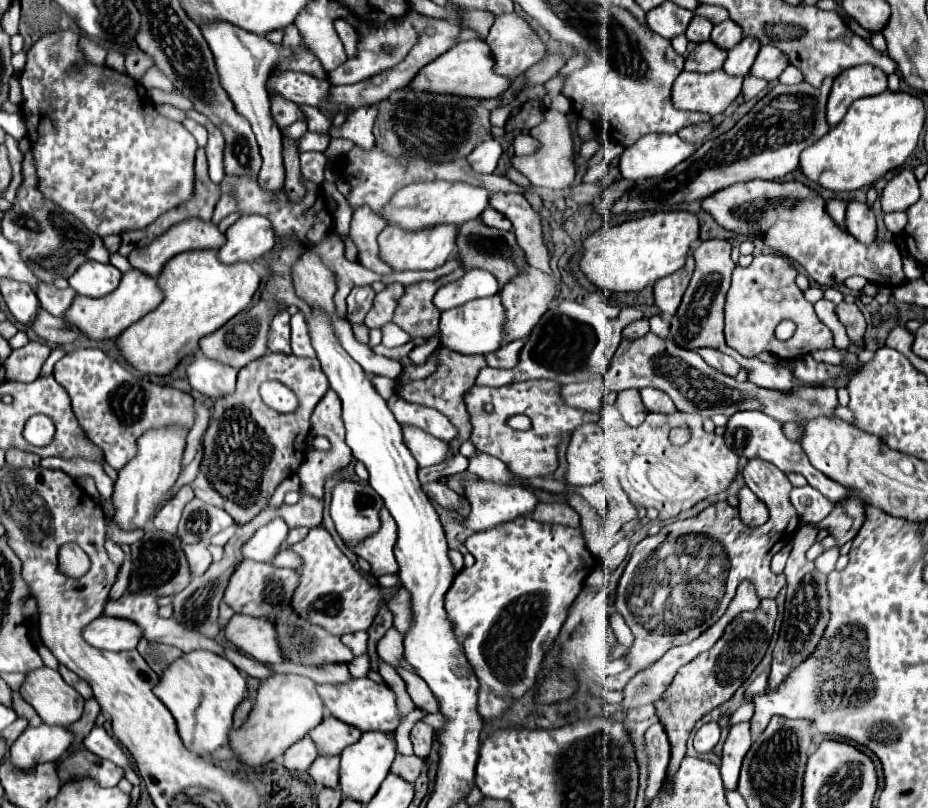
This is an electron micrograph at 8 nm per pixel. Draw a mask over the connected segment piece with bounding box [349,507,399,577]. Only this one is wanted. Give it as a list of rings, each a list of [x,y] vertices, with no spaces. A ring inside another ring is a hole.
[[[385,507],[380,510],[379,521],[381,527],[373,535],[349,547],[357,557],[369,561],[373,577],[399,571],[397,561],[393,557],[393,545],[397,543],[397,525]]]

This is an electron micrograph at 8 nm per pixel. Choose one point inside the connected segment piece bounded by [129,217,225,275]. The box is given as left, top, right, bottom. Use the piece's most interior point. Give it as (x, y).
(193, 233)

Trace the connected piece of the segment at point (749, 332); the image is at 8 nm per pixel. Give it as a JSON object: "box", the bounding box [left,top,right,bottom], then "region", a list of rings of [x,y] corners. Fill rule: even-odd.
{"box":[725,253,833,359],"region":[[[777,253],[757,255],[749,267],[735,267],[725,307],[725,339],[743,357],[757,357],[761,351],[769,351],[779,359],[795,359],[813,349],[833,347],[831,329],[819,321],[813,305],[803,299],[801,289],[793,283],[793,265]],[[783,319],[791,319],[797,325],[789,341],[775,337],[775,327]]]}

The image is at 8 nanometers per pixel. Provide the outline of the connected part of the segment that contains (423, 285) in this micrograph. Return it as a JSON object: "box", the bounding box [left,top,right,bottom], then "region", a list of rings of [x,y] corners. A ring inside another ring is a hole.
{"box":[393,267,465,339],"region":[[[459,267],[443,279],[419,281],[419,283],[407,285],[405,295],[399,299],[393,323],[397,323],[401,329],[405,329],[413,339],[415,337],[423,337],[423,339],[439,337],[441,311],[433,303],[435,291],[445,283],[453,283],[453,281],[461,279],[463,273],[465,273],[465,269]]]}

